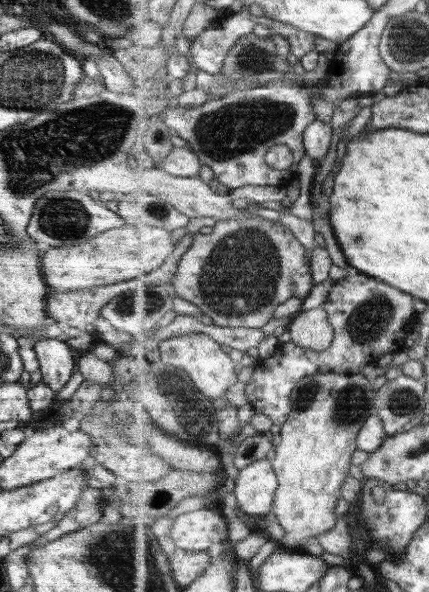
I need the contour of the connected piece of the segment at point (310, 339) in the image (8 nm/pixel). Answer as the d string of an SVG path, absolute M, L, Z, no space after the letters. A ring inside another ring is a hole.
M323 305L300 312L286 324L290 340L308 349L329 349L336 340L336 327L329 310Z

